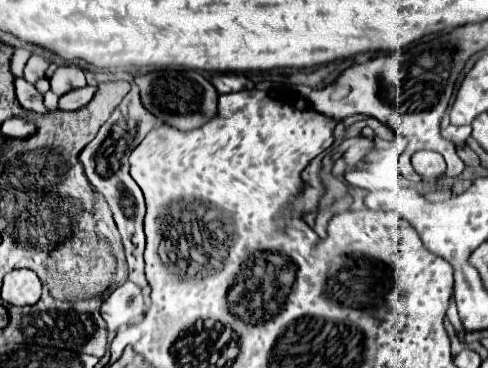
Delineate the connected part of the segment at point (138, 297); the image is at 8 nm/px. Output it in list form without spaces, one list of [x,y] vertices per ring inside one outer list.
[[[125,282],[115,288],[101,304],[101,316],[107,322],[107,330],[115,332],[123,324],[133,324],[143,316],[143,290],[133,282]]]

